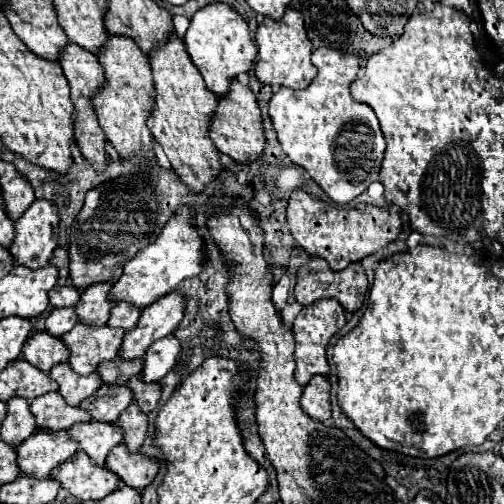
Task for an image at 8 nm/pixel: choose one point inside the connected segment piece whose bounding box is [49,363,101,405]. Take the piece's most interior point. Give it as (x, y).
(73, 388)

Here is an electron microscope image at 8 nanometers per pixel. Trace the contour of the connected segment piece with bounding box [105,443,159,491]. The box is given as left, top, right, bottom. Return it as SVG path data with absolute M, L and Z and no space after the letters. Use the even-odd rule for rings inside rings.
M119 443L111 449L111 453L107 455L105 467L111 473L115 473L125 485L129 485L137 491L145 489L159 471L159 465L153 459L139 455L139 453L129 453L123 443Z

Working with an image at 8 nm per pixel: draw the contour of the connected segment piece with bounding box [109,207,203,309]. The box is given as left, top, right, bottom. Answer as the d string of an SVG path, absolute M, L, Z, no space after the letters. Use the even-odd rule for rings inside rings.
M181 207L173 215L173 219L163 227L161 235L151 245L141 249L139 255L135 255L135 259L123 265L123 275L117 279L117 283L111 285L109 301L113 303L125 301L143 309L155 303L159 297L167 295L183 279L199 275L203 269L203 241L199 231L191 229L191 223L193 223L193 209Z

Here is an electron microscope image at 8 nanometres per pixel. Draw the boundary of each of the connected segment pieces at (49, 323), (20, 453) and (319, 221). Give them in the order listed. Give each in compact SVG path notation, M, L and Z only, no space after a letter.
M73 307L51 309L49 317L45 319L45 331L51 333L53 337L61 337L69 329L73 329L75 323L77 323L77 315L75 315L75 309Z
M35 431L17 447L17 465L23 475L47 479L51 469L71 459L77 451L67 431Z
M293 191L287 205L287 227L309 255L323 257L333 271L341 271L393 243L401 231L401 215L373 205L361 205L355 209L333 207L305 191Z

